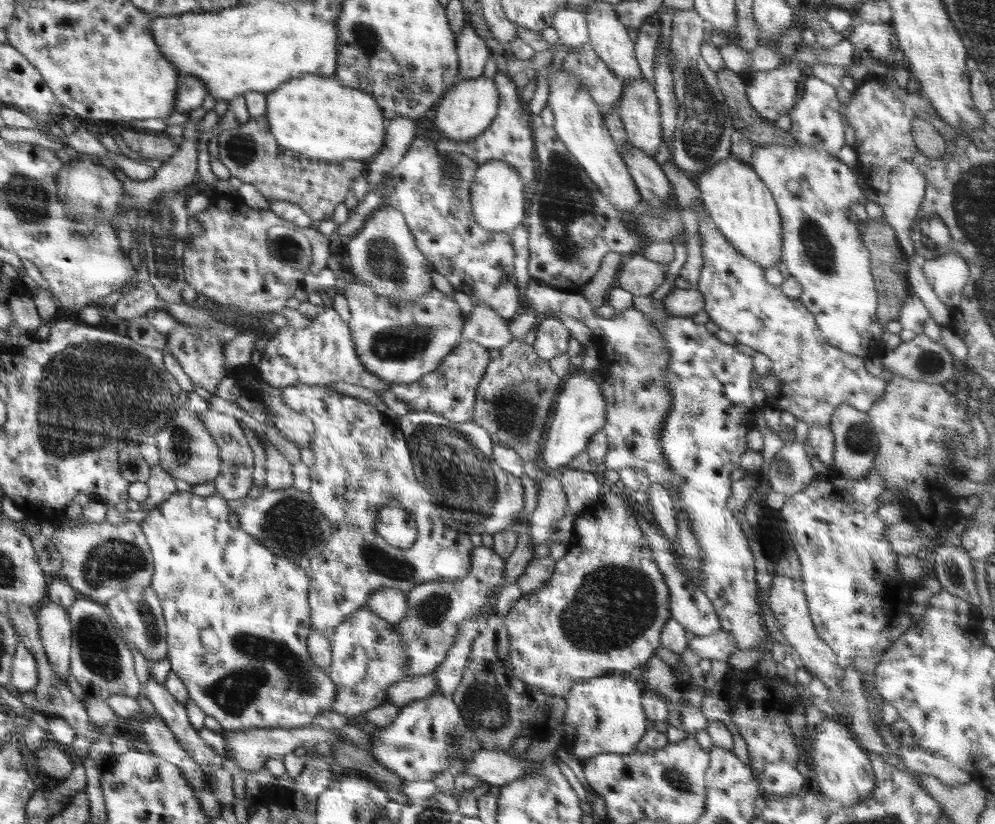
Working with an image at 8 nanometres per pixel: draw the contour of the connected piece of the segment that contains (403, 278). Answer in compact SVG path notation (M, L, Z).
M382 206L375 210L370 219L364 222L363 229L347 241L346 248L351 274L365 280L381 296L416 301L435 288L432 283L435 268L416 246L404 215L395 208Z

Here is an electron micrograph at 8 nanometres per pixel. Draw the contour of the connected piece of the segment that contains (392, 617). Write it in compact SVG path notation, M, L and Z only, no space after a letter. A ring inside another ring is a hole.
M392 588L372 591L364 605L376 616L395 624L407 615L408 610L406 593Z

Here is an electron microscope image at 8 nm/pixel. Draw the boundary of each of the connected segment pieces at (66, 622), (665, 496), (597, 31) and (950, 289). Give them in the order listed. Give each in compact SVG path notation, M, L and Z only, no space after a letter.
M47 602L38 610L37 623L39 626L39 637L50 666L63 680L61 685L68 685L69 656L71 653L71 620L69 619L69 612L63 606Z
M651 483L646 492L648 502L652 506L652 514L656 518L656 524L662 529L671 540L675 540L676 552L679 550L679 540L677 540L678 528L676 528L676 509L674 508L669 492L658 483Z
M595 2L592 6L584 8L585 19L587 20L587 31L589 34L589 43L597 54L612 71L612 74L619 78L623 85L629 80L635 80L641 76L641 70L638 65L634 51L634 42L628 35L628 27L624 26L617 17L614 4L607 2Z
M945 250L944 256L924 260L921 269L934 289L938 300L948 308L956 308L963 300L963 290L969 281L969 264L957 252Z

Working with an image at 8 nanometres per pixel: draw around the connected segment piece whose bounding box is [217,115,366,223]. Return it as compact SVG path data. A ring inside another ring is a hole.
M265 115L249 118L238 128L222 131L218 136L218 159L231 176L256 187L268 200L285 200L297 204L315 223L333 216L334 208L344 202L357 176L366 174L365 161L318 161L292 152L276 142L269 131Z

